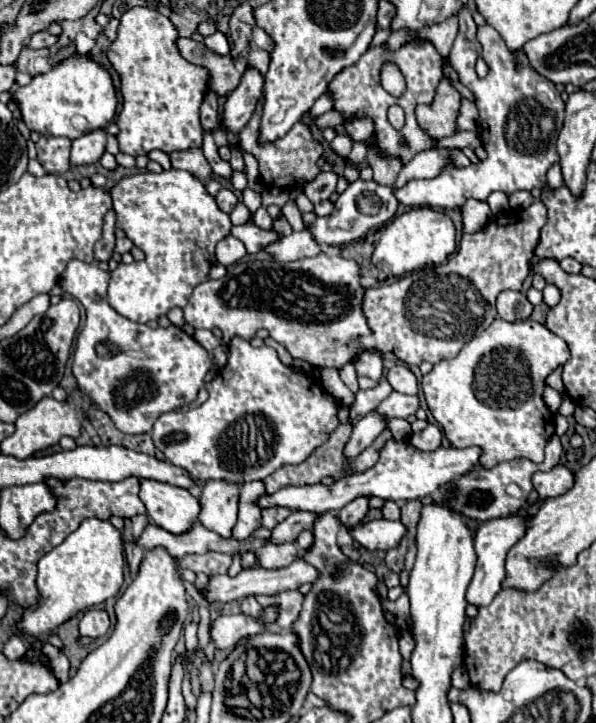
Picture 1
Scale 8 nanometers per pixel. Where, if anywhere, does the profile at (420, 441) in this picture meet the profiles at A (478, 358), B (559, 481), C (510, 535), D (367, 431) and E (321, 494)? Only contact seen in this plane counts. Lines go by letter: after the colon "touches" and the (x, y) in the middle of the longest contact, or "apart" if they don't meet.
A: touches (438, 426)
B: apart
C: apart
D: apart
E: touches (421, 450)

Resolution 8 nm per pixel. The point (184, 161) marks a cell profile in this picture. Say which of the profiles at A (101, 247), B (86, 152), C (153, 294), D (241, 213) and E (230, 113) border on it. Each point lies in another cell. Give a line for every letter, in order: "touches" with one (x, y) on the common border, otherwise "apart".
A: apart
B: apart
C: touches (190, 173)
D: apart
E: apart

